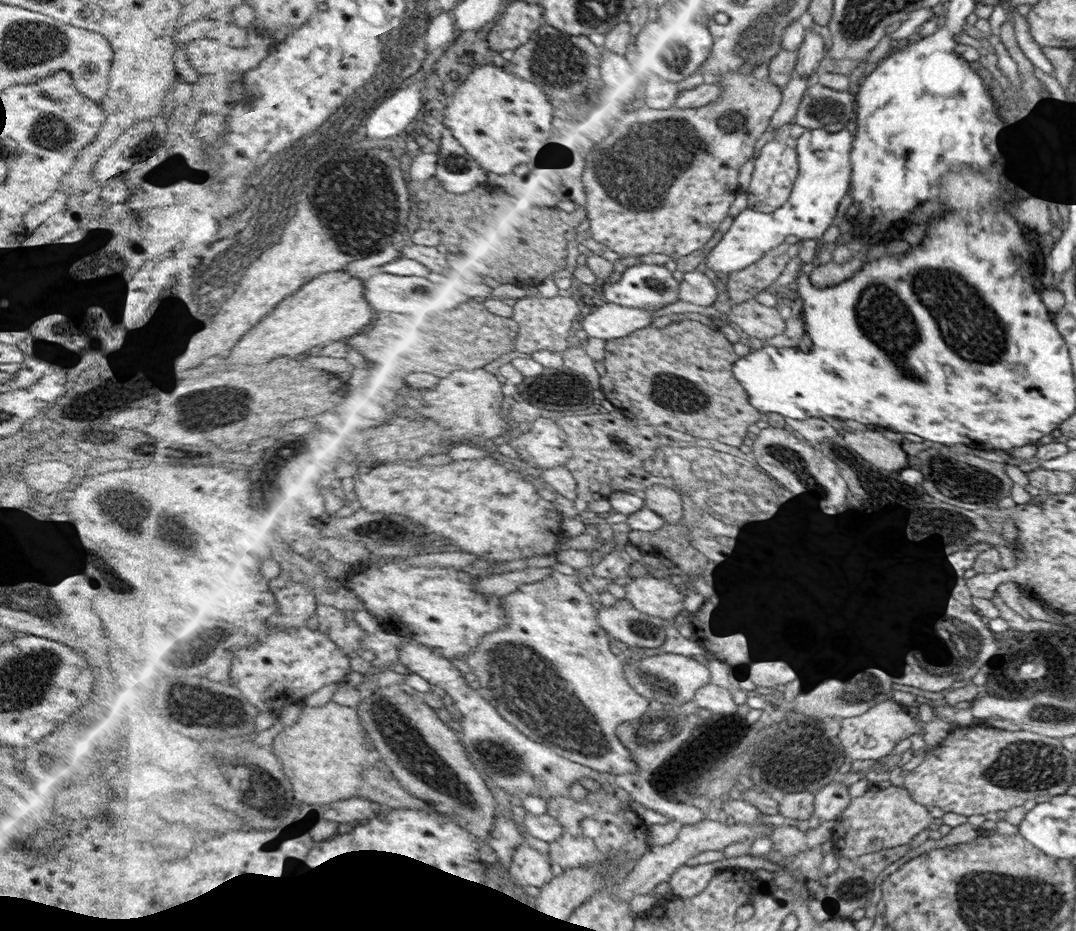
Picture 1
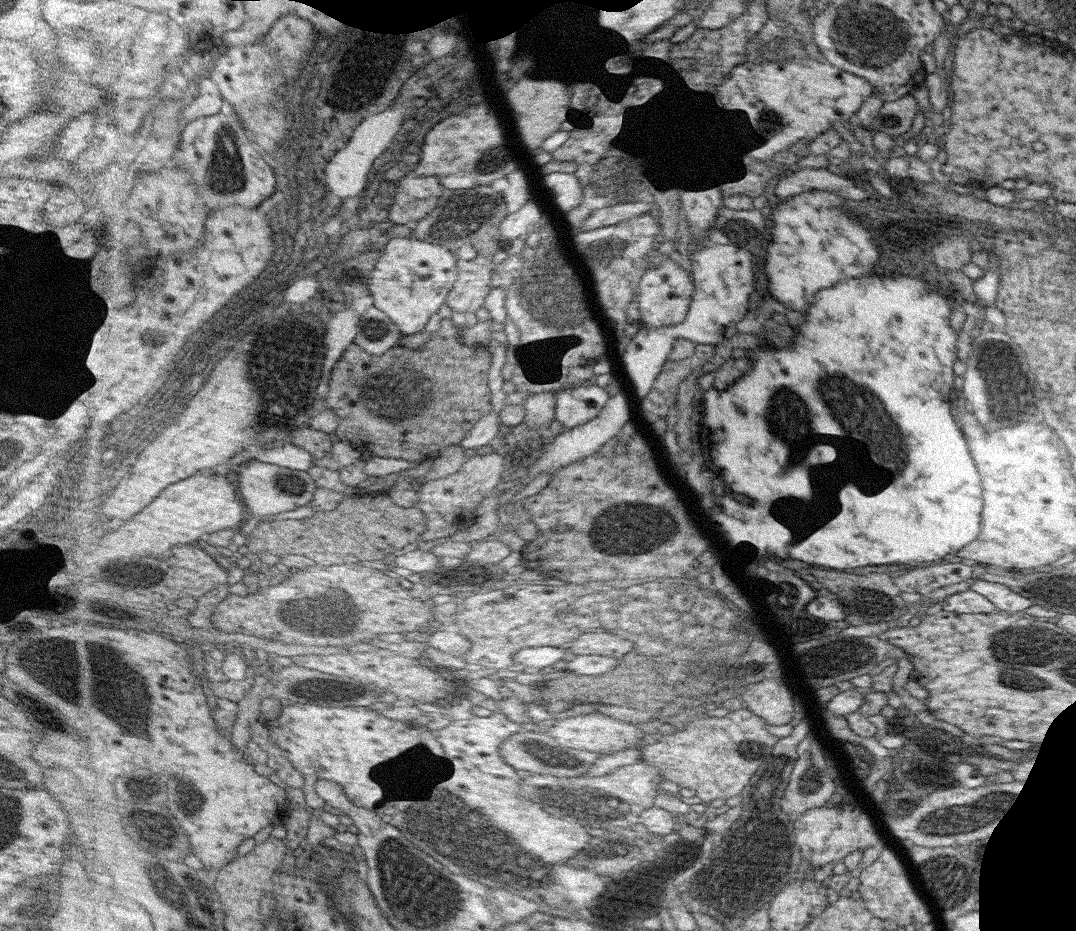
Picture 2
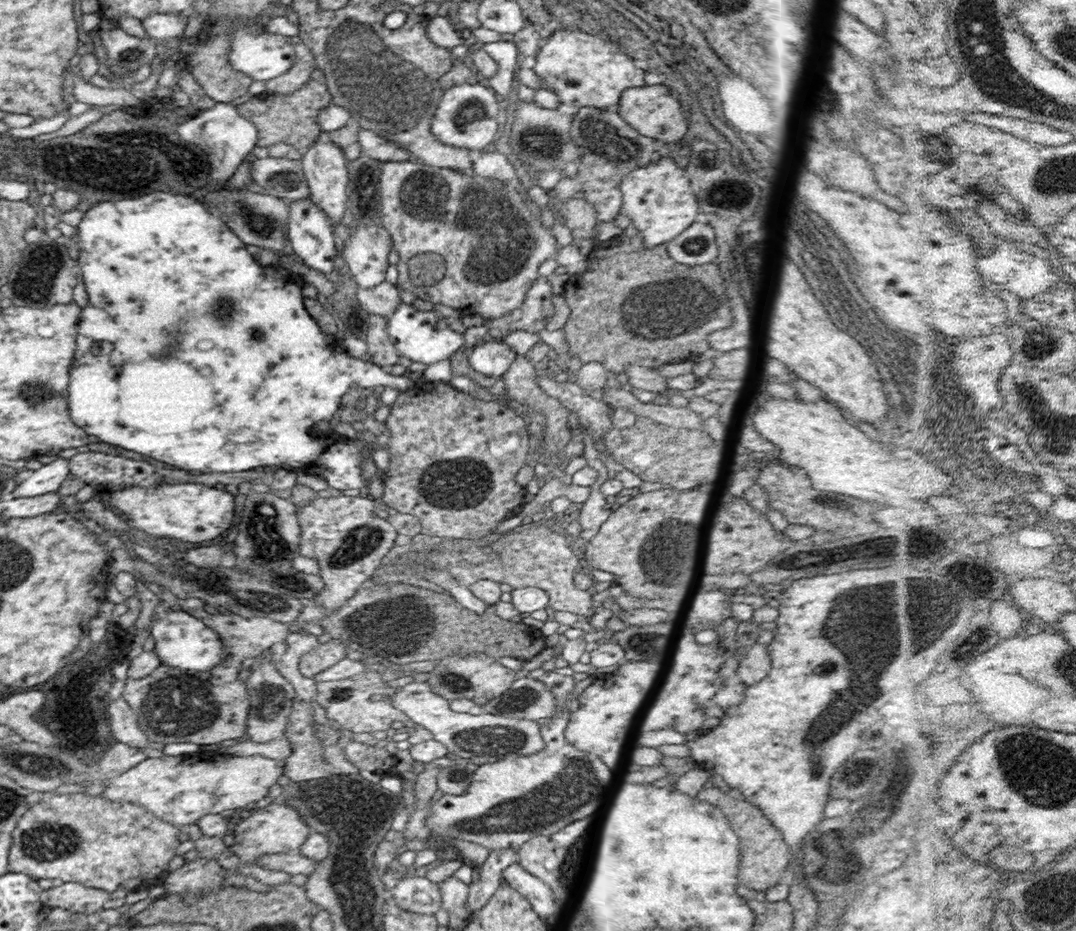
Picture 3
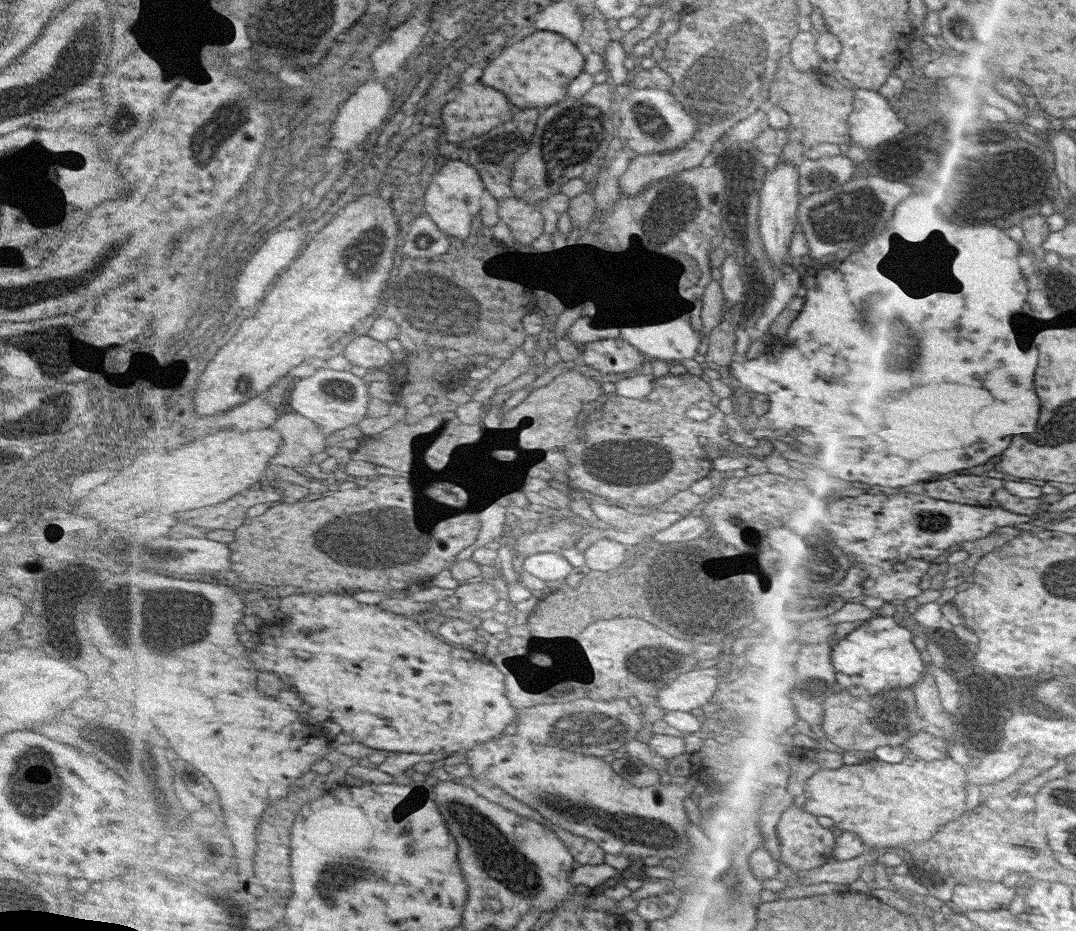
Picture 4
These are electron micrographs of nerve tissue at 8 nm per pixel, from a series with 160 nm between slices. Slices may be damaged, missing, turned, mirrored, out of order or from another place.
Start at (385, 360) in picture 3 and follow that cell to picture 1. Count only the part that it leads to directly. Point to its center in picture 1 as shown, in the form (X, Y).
(740, 285)

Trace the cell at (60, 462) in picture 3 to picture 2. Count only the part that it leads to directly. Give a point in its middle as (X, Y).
(1005, 600)

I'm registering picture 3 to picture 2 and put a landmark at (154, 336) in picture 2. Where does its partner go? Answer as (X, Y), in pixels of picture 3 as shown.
(869, 244)

